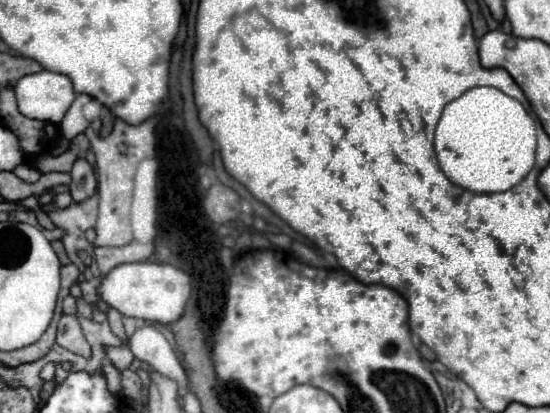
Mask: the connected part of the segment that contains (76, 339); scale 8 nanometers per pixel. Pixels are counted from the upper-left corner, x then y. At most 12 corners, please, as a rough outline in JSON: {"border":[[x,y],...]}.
{"border":[[75,316],[59,320],[57,344],[91,358],[81,326]]}

